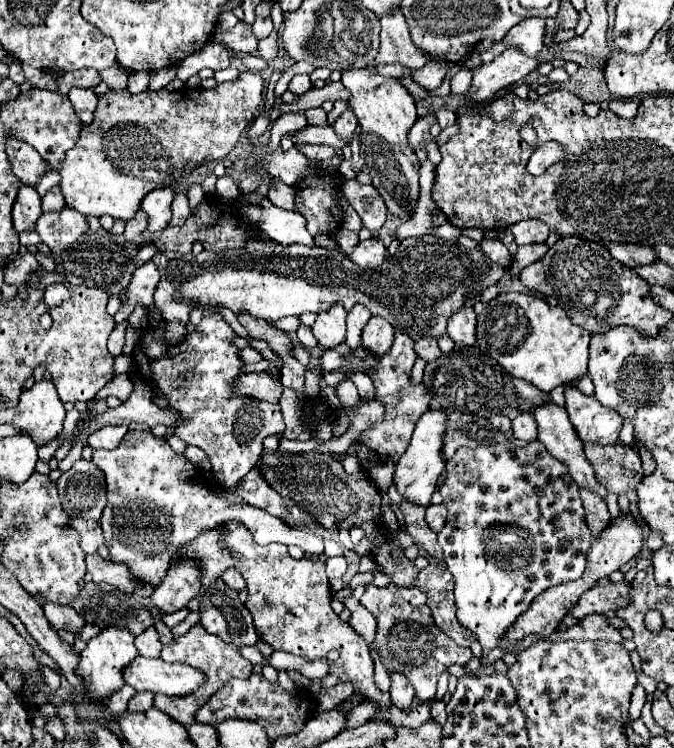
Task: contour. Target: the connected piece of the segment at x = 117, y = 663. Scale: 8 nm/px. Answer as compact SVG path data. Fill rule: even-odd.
M107 627L103 629L97 637L93 637L85 651L79 655L79 665L75 669L75 673L79 675L81 683L79 683L79 695L85 701L105 701L109 699L109 695L113 695L115 691L119 691L125 681L123 681L123 671L131 665L131 661L137 657L137 649L133 645L133 635L123 629L123 627Z

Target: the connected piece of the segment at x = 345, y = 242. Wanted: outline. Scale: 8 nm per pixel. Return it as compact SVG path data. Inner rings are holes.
M339 231L339 233L335 235L335 239L337 239L337 243L339 243L339 247L341 247L341 251L343 251L345 255L351 255L353 247L359 243L357 233L353 233L353 231Z

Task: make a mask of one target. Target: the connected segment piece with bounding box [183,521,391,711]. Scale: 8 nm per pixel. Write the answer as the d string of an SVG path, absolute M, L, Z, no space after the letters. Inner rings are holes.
M227 521L223 527L201 531L199 537L183 549L191 549L201 555L203 589L207 589L229 567L243 573L249 591L245 605L253 615L255 631L261 641L273 647L273 651L293 653L309 661L327 659L329 673L339 677L341 683L353 683L355 695L363 697L363 701L377 703L383 711L391 709L389 693L383 693L373 681L373 659L365 639L331 609L331 587L325 575L325 563L313 563L309 559L297 561L281 543L269 543L269 547L257 545L247 527L237 521ZM221 535L225 535L227 551L219 549ZM333 651L337 653L337 659L329 657Z

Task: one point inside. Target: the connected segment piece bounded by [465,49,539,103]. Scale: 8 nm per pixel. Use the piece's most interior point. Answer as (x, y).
(511, 66)

